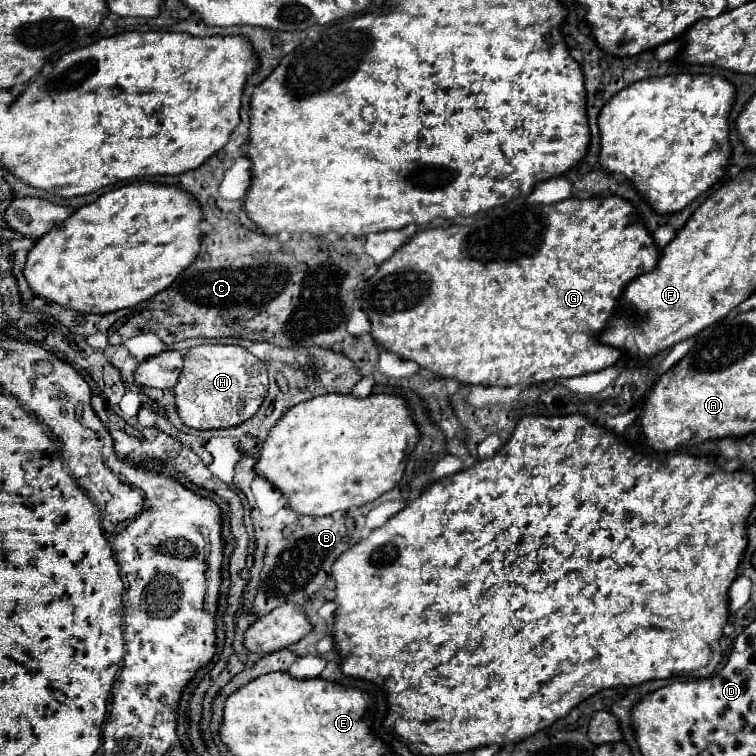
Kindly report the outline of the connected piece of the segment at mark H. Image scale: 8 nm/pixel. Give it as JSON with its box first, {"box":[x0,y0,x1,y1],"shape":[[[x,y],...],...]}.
{"box":[172,345,268,429],"shape":[[[198,345],[190,349],[184,357],[186,361],[180,373],[180,383],[172,393],[176,395],[180,417],[188,427],[192,429],[220,429],[228,425],[234,427],[250,419],[260,409],[260,403],[268,393],[268,375],[266,365],[250,351],[246,351],[240,345]]]}

